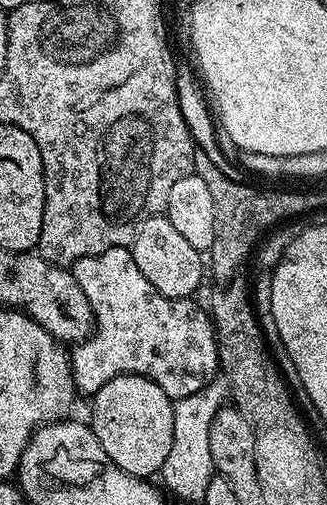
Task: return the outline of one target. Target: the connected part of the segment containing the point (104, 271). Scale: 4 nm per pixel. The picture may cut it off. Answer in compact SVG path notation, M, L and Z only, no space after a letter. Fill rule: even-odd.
M131 248L111 249L83 257L70 268L74 279L78 279L78 287L82 287L82 295L86 295L90 303L94 318L92 336L87 341L79 342L70 353L77 394L97 393L103 385L110 383L110 379L123 373L142 375L158 383L158 387L162 387L162 391L166 391L166 395L173 399L194 395L217 380L220 349L216 345L216 327L209 310L207 313L202 306L195 305L195 300L187 297L167 297L159 293L150 279L138 271Z

